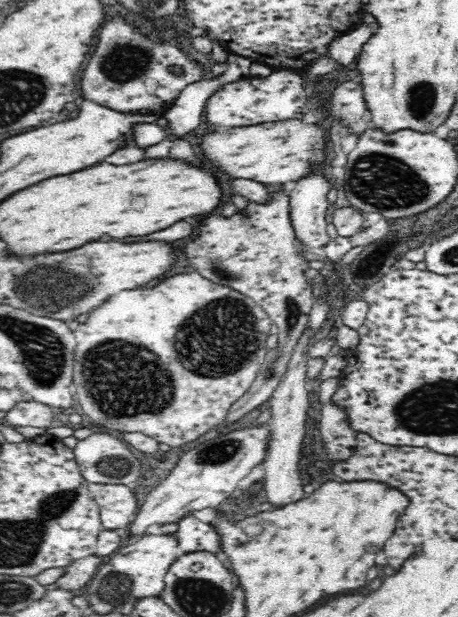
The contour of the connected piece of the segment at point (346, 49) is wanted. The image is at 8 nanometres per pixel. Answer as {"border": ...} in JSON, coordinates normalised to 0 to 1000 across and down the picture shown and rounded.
{"border":[[[793,37],[742,62],[727,65],[718,71],[714,91],[755,107],[779,97],[795,70],[803,68],[803,63],[814,55],[817,52],[812,52],[808,44]]]}

